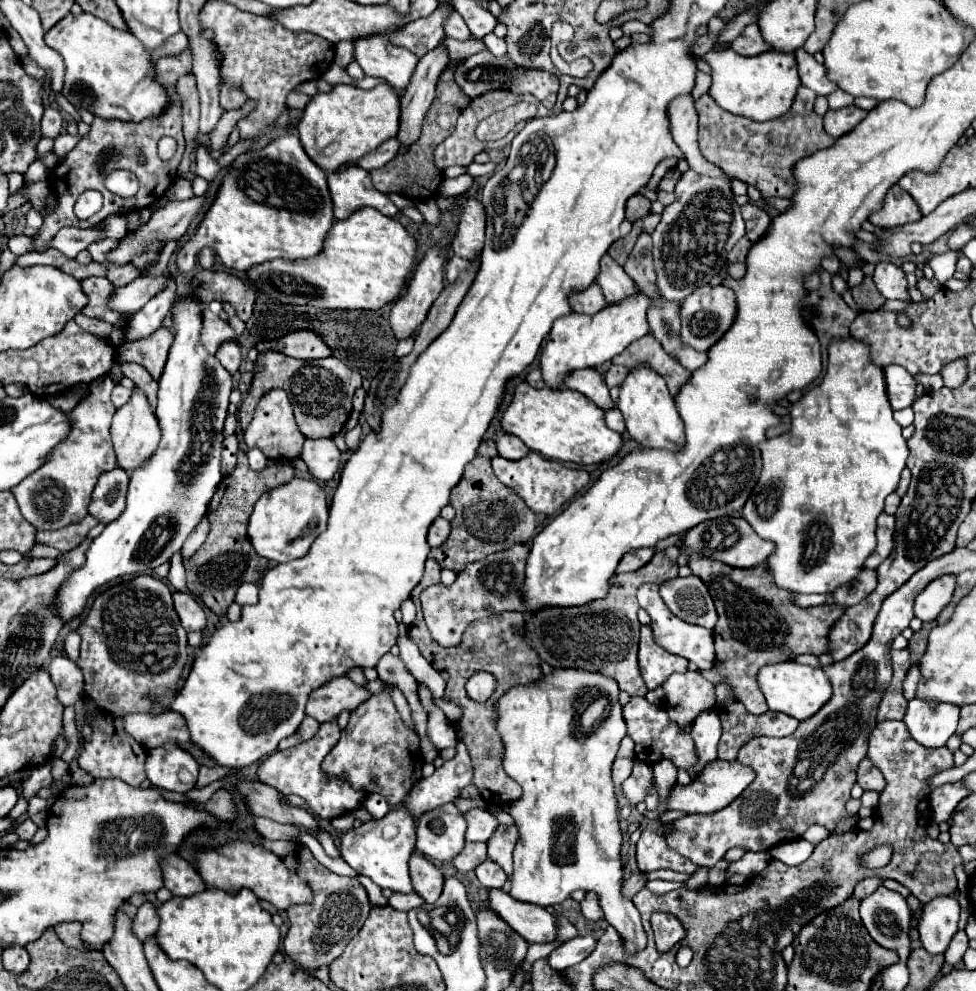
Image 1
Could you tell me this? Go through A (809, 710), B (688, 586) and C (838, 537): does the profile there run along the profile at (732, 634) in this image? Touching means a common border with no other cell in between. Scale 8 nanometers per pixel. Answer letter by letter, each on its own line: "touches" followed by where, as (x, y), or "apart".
A: touches (758, 683)
B: touches (710, 596)
C: touches (776, 583)

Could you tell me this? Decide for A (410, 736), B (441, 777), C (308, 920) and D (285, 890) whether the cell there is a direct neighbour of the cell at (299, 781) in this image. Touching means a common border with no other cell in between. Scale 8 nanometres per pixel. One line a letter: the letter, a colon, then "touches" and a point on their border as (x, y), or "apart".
A: touches (338, 779)
B: apart
C: apart
D: apart

